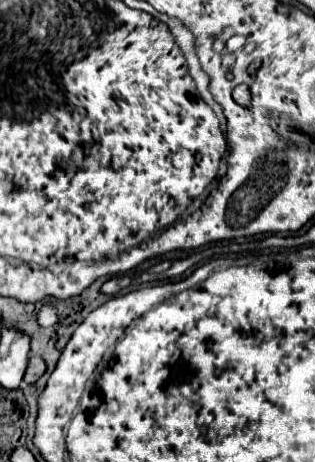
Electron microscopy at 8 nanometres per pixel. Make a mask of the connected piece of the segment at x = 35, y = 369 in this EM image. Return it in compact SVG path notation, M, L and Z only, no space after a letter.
M31 356L31 358L29 358L29 368L27 368L23 380L25 380L27 384L33 384L37 378L43 376L43 372L45 372L45 362L43 362L43 358Z

